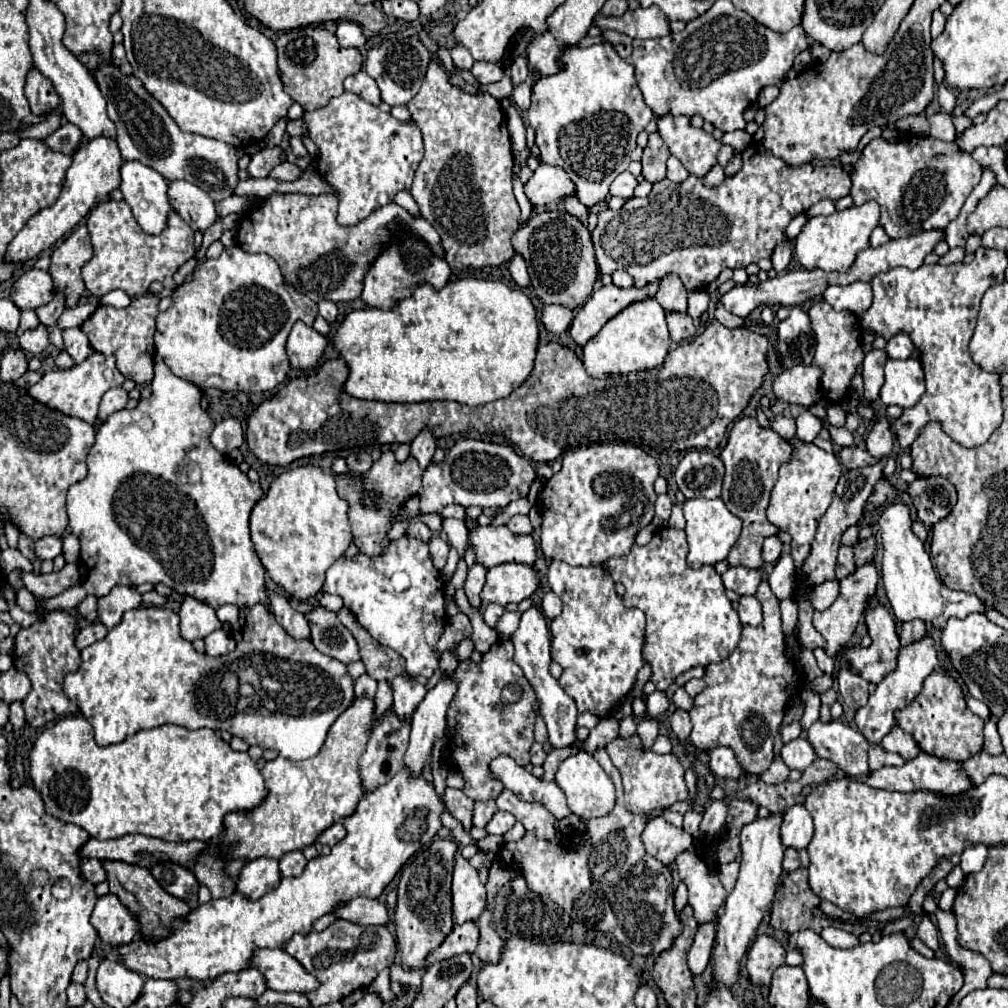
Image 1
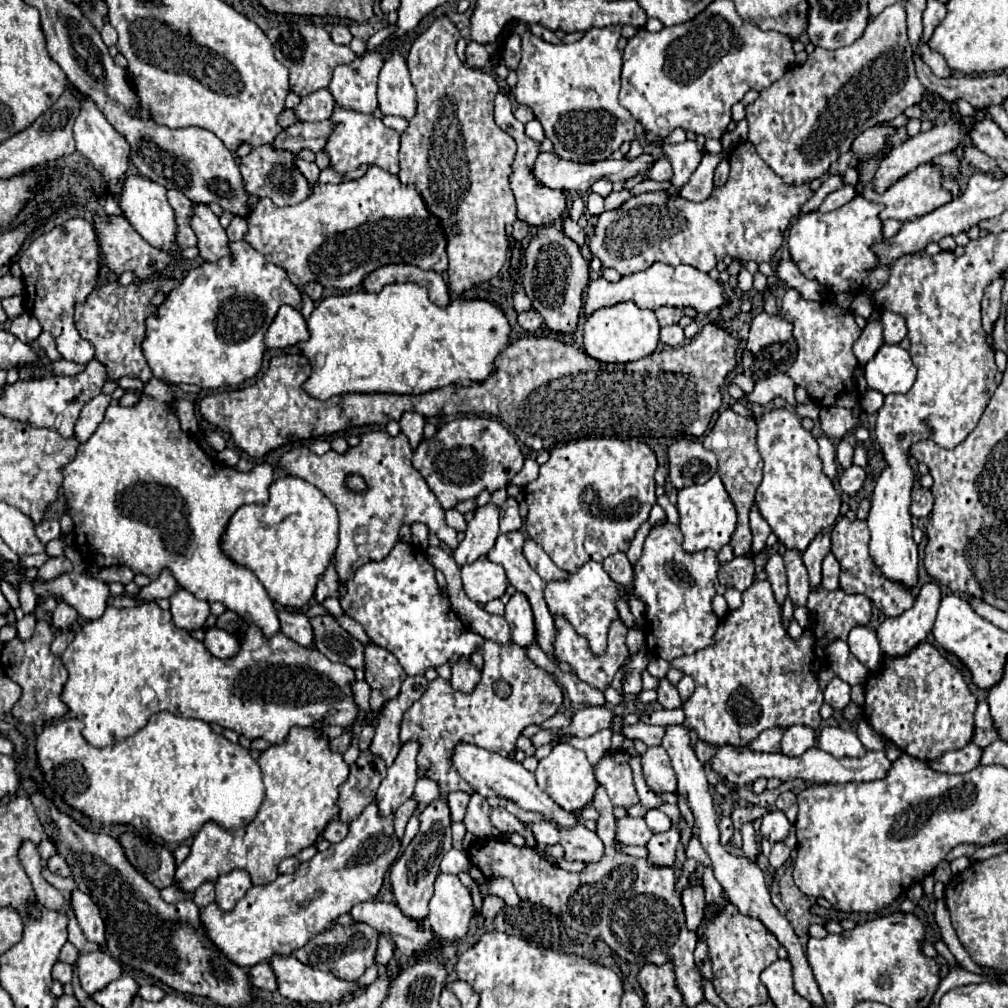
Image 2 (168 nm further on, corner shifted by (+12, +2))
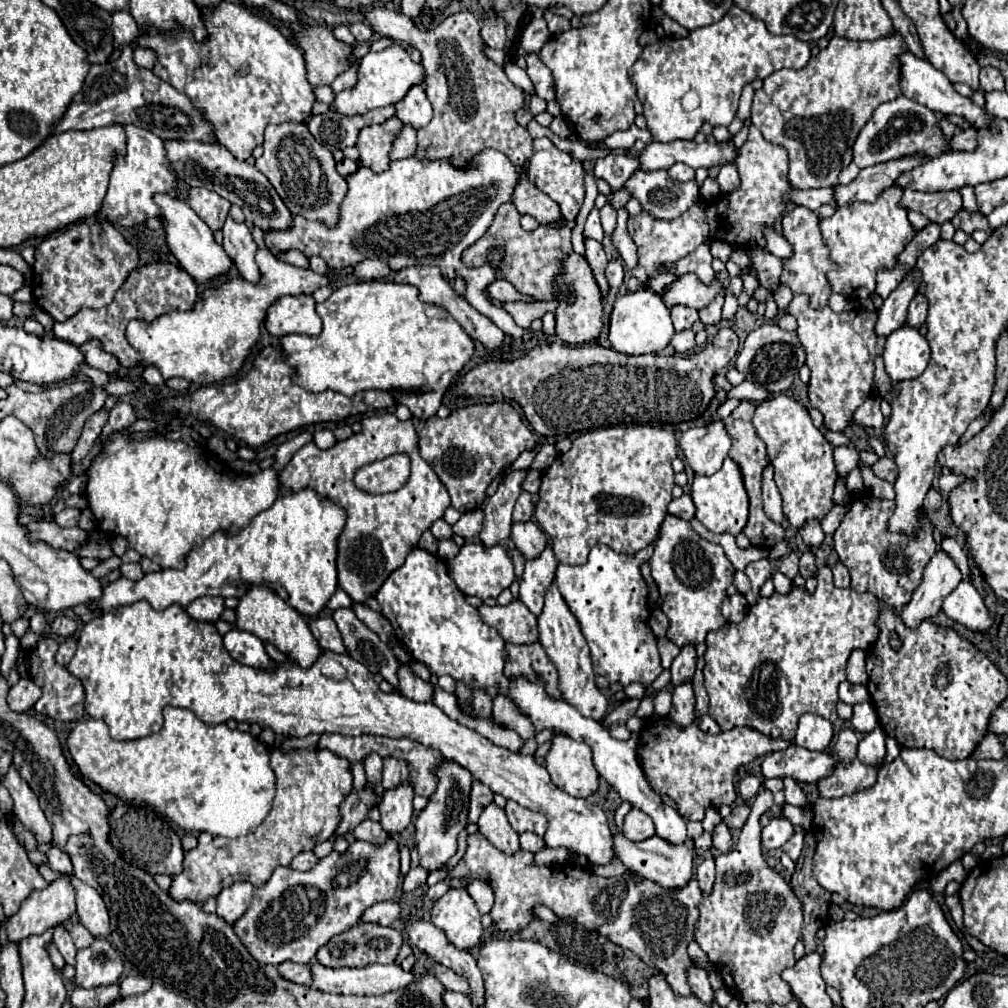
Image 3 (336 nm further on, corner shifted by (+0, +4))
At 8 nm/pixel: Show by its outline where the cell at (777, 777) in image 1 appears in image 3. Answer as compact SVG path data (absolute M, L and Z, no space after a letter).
M768 788L760 790L754 798L752 812L742 828L742 834L736 842L736 846L726 852L716 856L716 884L712 894L704 896L700 902L700 920L696 928L696 942L698 946L708 954L712 964L716 966L718 974L722 980L730 982L724 986L742 1002L764 1002L764 1004L786 1004L794 996L790 992L790 986L780 978L782 970L788 966L796 964L794 958L794 944L800 938L800 928L802 928L802 906L798 898L794 896L792 888L778 876L764 860L762 850L760 850L760 824L758 818L774 804L772 792Z

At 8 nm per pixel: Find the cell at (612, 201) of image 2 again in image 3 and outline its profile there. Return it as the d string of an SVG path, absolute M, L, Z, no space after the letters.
M620 208L618 210L618 226L612 234L612 242L614 246L618 248L620 256L624 258L624 264L628 268L636 266L636 260L638 260L638 252L636 252L636 244L632 242L632 238L626 234L626 220L628 220L628 212L626 208Z

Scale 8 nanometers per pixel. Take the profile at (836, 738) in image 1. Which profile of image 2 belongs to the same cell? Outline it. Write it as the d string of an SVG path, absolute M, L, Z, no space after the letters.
M826 726L820 736L818 736L818 748L836 756L836 758L854 758L854 756L864 756L868 750L856 736L856 732Z

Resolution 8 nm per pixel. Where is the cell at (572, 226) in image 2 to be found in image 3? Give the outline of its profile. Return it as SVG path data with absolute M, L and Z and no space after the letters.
M586 238L584 244L586 244L586 260L588 260L588 264L590 264L590 268L592 268L594 276L596 276L596 282L598 282L598 286L600 286L600 292L602 292L602 296L604 296L604 294L608 292L608 282L606 282L606 278L604 278L604 270L606 270L608 260L606 260L604 248L602 248L600 242L596 242L596 240L592 240L592 238Z

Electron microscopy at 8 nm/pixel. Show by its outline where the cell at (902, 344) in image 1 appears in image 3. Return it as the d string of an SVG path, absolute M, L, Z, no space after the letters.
M914 296L914 300L910 302L910 308L908 308L908 316L906 316L906 324L912 326L912 328L920 328L926 320L926 312L928 312L928 304L926 304L926 298L924 296Z

